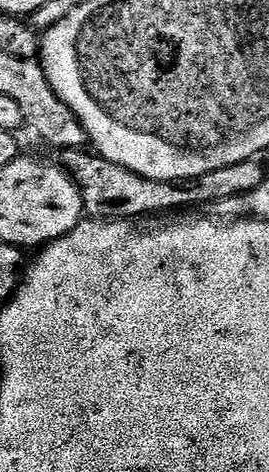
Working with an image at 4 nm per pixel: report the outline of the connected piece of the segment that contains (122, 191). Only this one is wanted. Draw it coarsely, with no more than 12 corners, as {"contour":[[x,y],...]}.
{"contour":[[87,148],[62,164],[92,219],[215,203],[222,173],[146,179]]}

